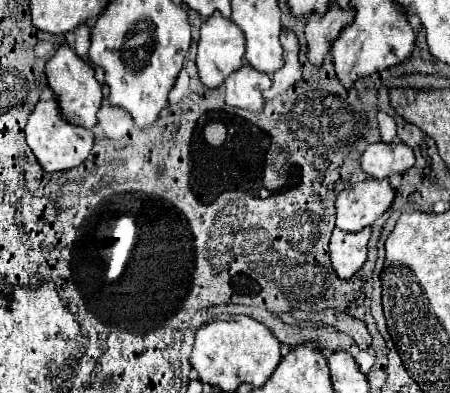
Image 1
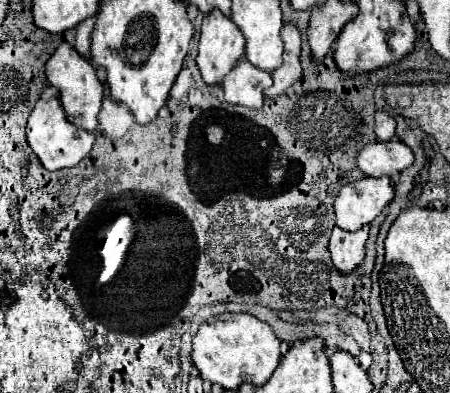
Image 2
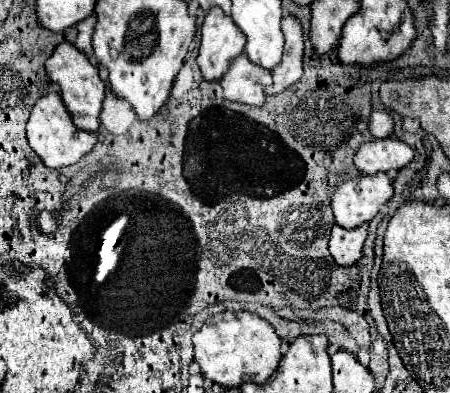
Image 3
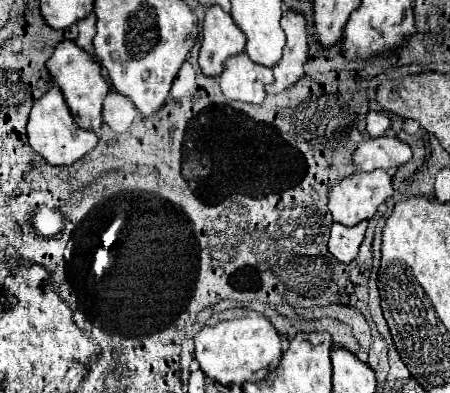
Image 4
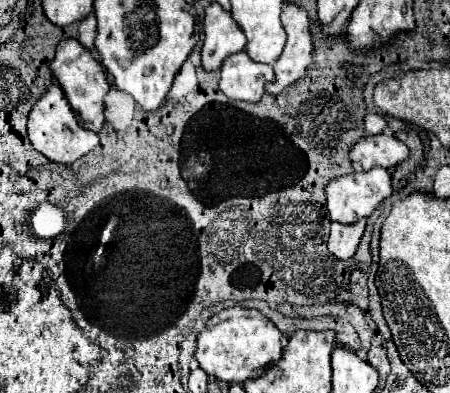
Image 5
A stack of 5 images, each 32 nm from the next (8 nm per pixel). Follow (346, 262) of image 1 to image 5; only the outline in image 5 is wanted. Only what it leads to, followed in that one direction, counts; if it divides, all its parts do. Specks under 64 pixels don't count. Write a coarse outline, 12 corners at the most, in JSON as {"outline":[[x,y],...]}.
{"outline":[[366,220],[332,222],[328,250],[350,260],[358,250]]}

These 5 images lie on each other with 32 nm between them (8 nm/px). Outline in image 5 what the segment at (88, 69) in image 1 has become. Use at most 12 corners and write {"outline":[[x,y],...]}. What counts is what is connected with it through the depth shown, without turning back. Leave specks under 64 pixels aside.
{"outline":[[62,40],[50,70],[80,126],[100,132],[110,90],[102,64]]}

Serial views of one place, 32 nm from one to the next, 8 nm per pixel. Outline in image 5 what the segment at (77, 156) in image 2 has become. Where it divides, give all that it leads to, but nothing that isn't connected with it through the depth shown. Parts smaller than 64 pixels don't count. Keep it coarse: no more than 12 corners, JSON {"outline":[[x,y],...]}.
{"outline":[[52,84],[30,110],[28,138],[50,162],[98,146]]}

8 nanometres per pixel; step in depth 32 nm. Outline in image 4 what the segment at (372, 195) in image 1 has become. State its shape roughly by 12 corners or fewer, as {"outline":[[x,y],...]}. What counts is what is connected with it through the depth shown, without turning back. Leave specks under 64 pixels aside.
{"outline":[[384,170],[358,172],[332,186],[334,222],[370,220],[392,194]]}

